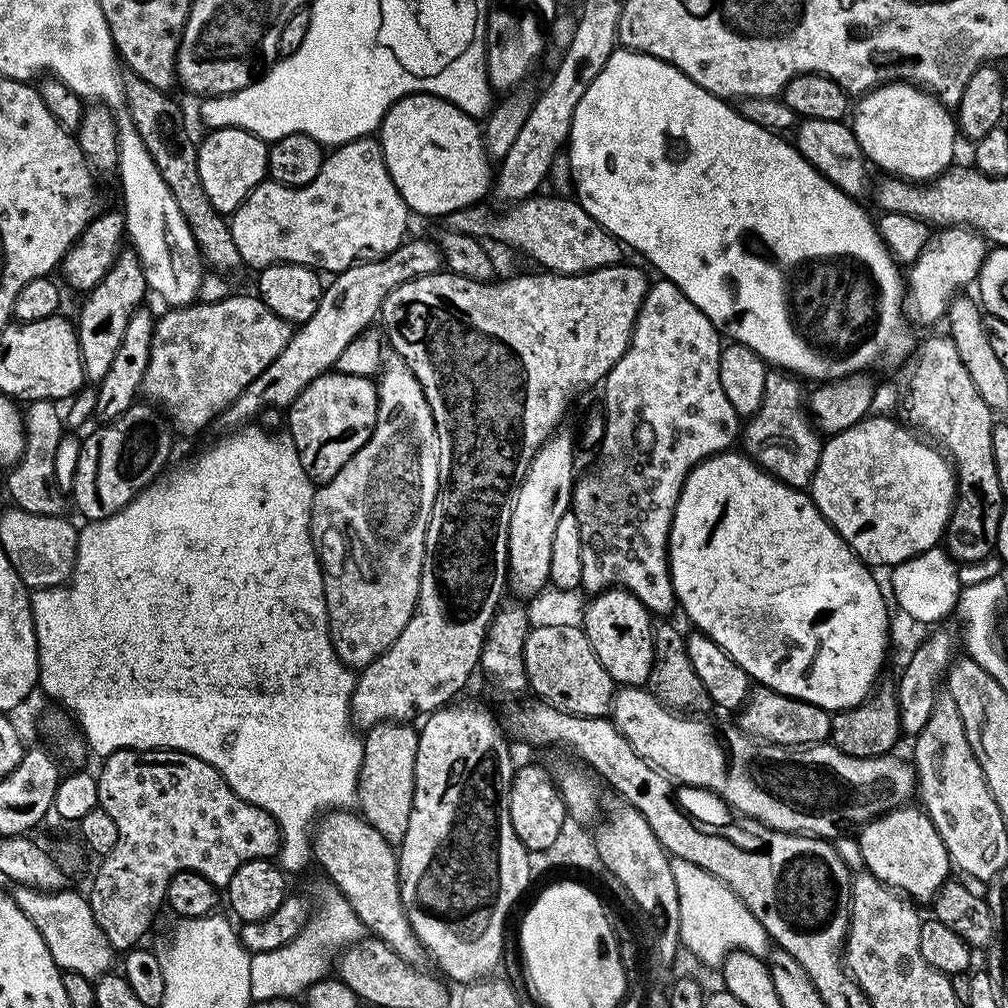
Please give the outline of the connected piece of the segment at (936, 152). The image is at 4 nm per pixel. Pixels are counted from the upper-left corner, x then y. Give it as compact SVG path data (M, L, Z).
M885 82L857 100L860 101L855 101L850 127L865 157L875 167L877 164L881 173L909 182L927 182L953 163L958 141L956 122L953 113L932 93L911 82Z

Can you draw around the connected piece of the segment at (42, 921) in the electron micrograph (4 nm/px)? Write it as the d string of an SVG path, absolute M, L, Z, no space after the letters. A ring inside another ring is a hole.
M17 887L14 892L16 904L34 922L38 934L46 942L54 962L64 972L77 972L93 982L113 971L112 956L114 949L102 934L98 922L94 922L94 914L90 910L87 899L73 890L63 892L36 892L33 888Z

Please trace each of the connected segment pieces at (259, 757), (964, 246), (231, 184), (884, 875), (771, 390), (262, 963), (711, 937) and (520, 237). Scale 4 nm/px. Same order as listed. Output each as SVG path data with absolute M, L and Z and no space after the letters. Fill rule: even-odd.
M241 426L229 431L228 436L221 438L217 444L212 444L201 456L196 456L185 468L177 472L169 471L168 480L157 478L148 487L143 488L137 496L118 514L114 514L105 520L93 520L85 523L79 529L76 537L76 567L72 569L71 581L58 588L37 588L31 593L32 597L32 621L34 622L34 634L36 635L36 649L38 650L38 662L40 663L40 678L38 681L39 691L44 691L52 700L61 700L69 713L76 712L75 719L78 721L79 731L82 733L87 747L97 758L103 758L122 749L134 749L136 751L173 751L188 753L192 757L200 758L208 765L218 769L220 776L234 790L236 796L242 798L248 804L256 805L266 810L280 827L280 851L278 863L285 873L300 872L307 864L310 864L310 833L317 823L318 817L325 810L349 809L355 805L357 778L362 758L364 757L363 739L352 729L351 723L351 700L355 688L355 675L353 671L337 658L333 650L332 639L329 637L328 611L325 606L324 575L321 574L321 566L316 558L316 547L312 544L312 531L310 530L310 510L312 509L312 494L314 485L306 470L302 470L302 462L298 458L298 450L294 446L291 436L268 432L259 426Z
M948 226L929 239L920 257L906 272L906 300L924 324L932 324L948 311L948 304L968 283L975 281L984 265L986 241L967 226ZM985 247L985 248L984 248Z
M214 128L211 129L207 135L208 137L206 137L204 141L202 139L199 141L196 149L196 153L198 154L198 178L202 178L202 186L210 198L214 210L218 210L221 214L231 214L236 211L238 205L268 176L268 144L265 143L265 141L259 140L253 132L247 132L245 128Z
M905 806L895 808L892 812L885 812L859 829L858 841L864 868L871 875L890 888L913 901L931 902L940 892L940 887L948 883L950 873L950 859L946 846L943 844L934 822L927 812L919 807Z
M769 370L762 406L747 417L742 428L743 451L758 467L792 488L807 489L820 461L822 436L806 411L806 388L797 377L783 370Z
M326 884L320 892L321 907L309 915L302 930L277 950L256 952L251 955L250 992L255 1003L268 1000L293 999L303 995L318 981L329 975L330 960L343 949L351 947L366 934L366 929L355 910L341 891Z
M673 859L672 869L674 870L674 886L678 886L680 895L680 943L685 949L689 948L702 963L713 964L713 966L723 964L729 952L739 950L763 957L769 951L770 941L758 918L750 914L747 906L717 876L712 876L706 870L685 860Z
M537 194L517 204L509 204L505 212L487 212L484 206L460 208L446 217L446 227L467 236L497 240L509 244L537 260L541 269L559 272L562 276L581 276L599 268L610 268L621 263L622 245L609 234L579 202L572 198L548 194Z

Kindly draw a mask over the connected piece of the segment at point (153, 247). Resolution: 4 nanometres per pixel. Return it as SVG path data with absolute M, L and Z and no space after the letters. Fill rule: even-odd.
M127 114L119 117L116 141L120 147L118 177L120 188L124 191L122 211L124 226L130 237L130 248L143 264L149 285L154 286L161 276L168 280L168 289L164 292L165 298L172 300L168 302L176 306L191 304L197 299L202 279L202 257L199 246L194 242L194 234L190 234L190 226L182 218L182 210L178 210L174 194L170 194L162 174L158 174L158 166L154 166L150 150L146 150Z

